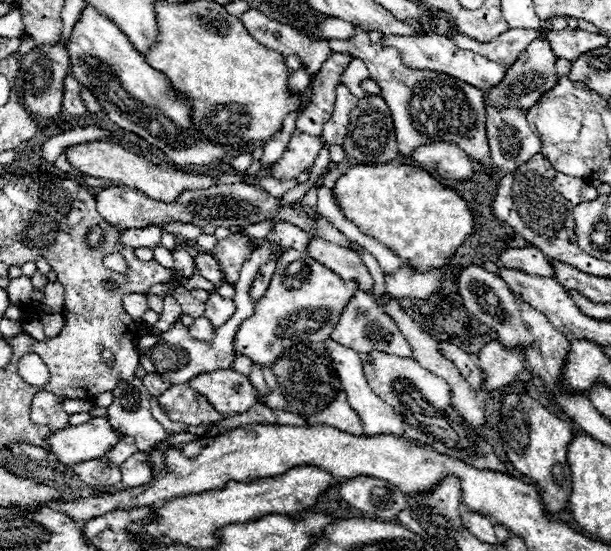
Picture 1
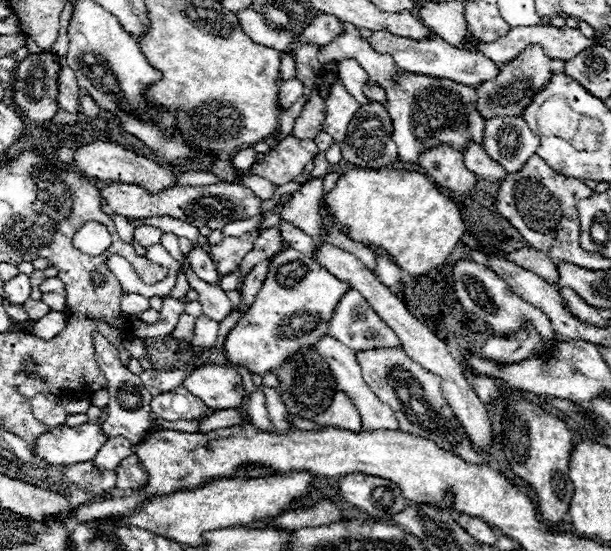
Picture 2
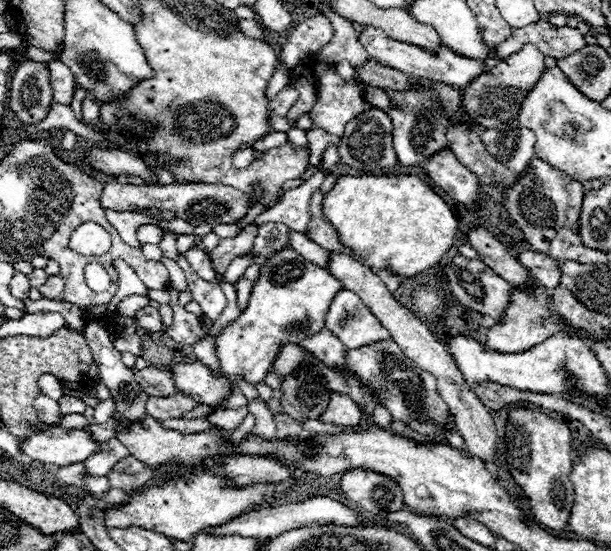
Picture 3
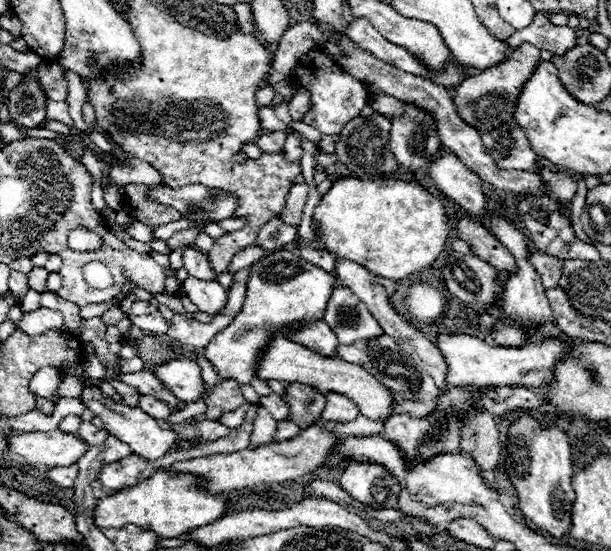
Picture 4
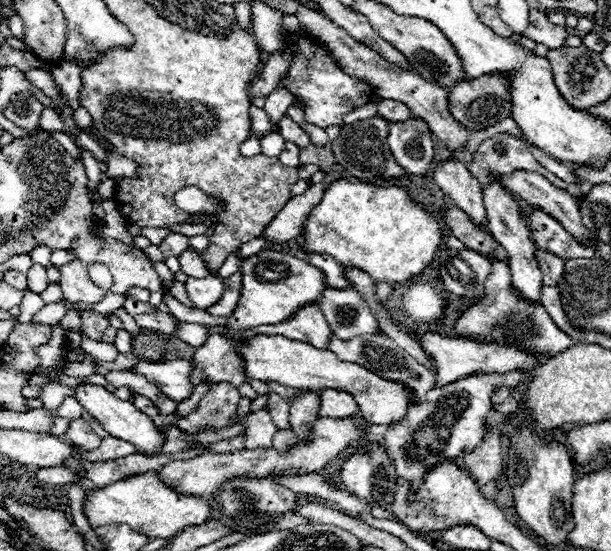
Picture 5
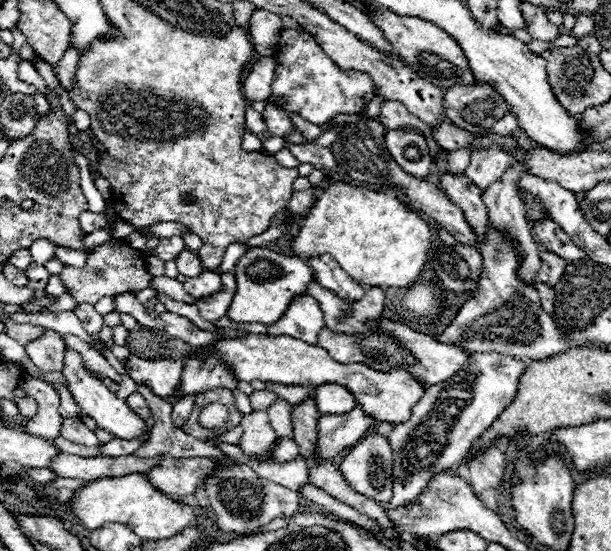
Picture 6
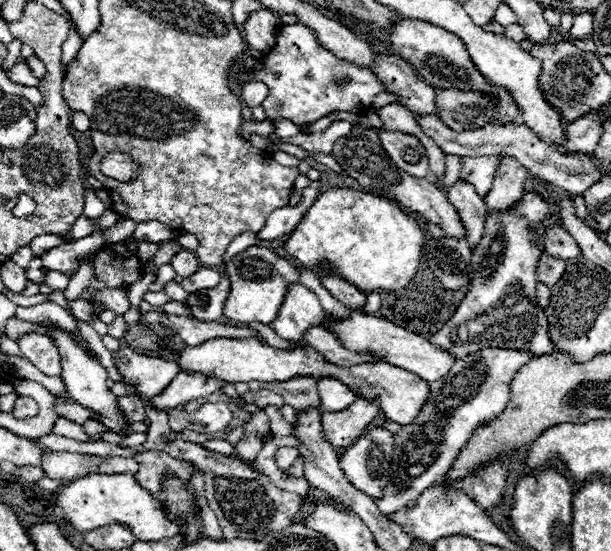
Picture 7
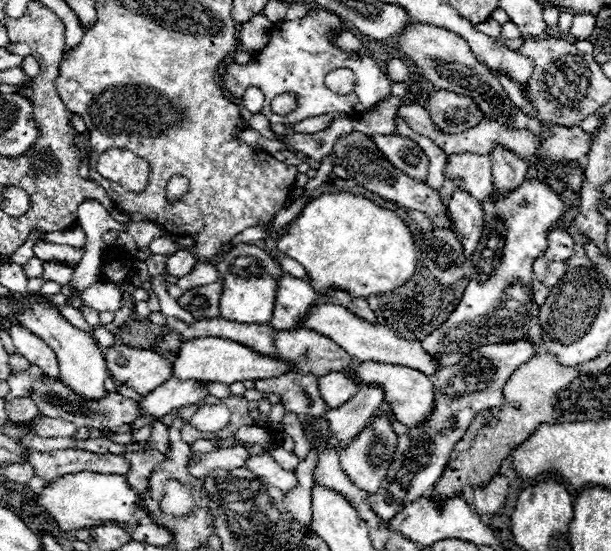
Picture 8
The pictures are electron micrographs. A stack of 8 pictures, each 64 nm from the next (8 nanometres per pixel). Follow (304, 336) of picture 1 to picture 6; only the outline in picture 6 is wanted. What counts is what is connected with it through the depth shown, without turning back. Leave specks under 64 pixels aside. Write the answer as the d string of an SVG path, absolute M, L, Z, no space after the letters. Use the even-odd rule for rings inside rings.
M250 248L234 266L236 292L234 302L230 304L230 314L226 314L234 322L260 322L274 324L286 312L290 300L306 292L306 284L314 278L312 270L296 256L282 256L268 248ZM190 358L184 362L184 372L182 372L182 382L178 388L178 394L170 398L170 402L178 402L184 396L192 394L202 394L214 388L236 388L238 380L218 362L218 358L208 358L206 362Z

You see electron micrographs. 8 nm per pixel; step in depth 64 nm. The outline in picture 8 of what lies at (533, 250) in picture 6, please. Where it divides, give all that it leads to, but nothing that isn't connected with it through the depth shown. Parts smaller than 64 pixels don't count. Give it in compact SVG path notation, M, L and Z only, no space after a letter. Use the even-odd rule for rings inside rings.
M494 146L494 150L490 152L490 160L494 190L498 192L506 192L508 188L518 186L528 172L528 164L504 146Z

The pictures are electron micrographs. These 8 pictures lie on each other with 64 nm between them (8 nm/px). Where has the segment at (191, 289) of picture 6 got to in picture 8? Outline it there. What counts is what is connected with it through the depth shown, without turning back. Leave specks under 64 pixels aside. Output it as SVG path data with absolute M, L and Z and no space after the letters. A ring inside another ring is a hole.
M198 260L194 264L194 270L190 274L186 274L186 278L178 278L176 286L182 290L190 290L196 286L204 286L204 284L212 284L218 280L218 272L210 262L202 262Z

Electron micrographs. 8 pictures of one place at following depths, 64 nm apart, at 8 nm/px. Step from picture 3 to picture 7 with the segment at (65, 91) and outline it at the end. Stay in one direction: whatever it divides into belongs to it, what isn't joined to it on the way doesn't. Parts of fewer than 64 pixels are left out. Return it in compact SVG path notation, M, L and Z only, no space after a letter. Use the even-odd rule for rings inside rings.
M26 62L16 64L10 72L6 72L6 78L14 84L22 84L22 86L36 86L38 78L30 72L30 68L26 66Z

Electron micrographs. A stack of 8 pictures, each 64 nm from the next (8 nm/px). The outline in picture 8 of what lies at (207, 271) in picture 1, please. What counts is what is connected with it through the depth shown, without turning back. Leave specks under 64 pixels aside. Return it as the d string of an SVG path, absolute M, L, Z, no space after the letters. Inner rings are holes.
M178 250L172 256L168 256L166 260L166 270L170 276L186 276L196 264L196 256L192 256L188 250Z

